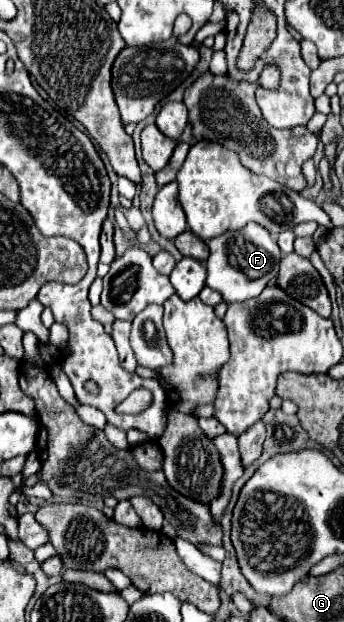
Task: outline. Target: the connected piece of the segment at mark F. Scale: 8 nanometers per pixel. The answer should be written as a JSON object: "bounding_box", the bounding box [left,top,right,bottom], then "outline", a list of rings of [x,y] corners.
{"bounding_box":[206,223,280,303],"outline":[[[248,223],[240,231],[228,231],[208,241],[210,257],[206,261],[206,285],[218,291],[226,303],[248,301],[262,293],[262,289],[276,277],[280,263],[280,249],[272,235],[258,223]]]}

